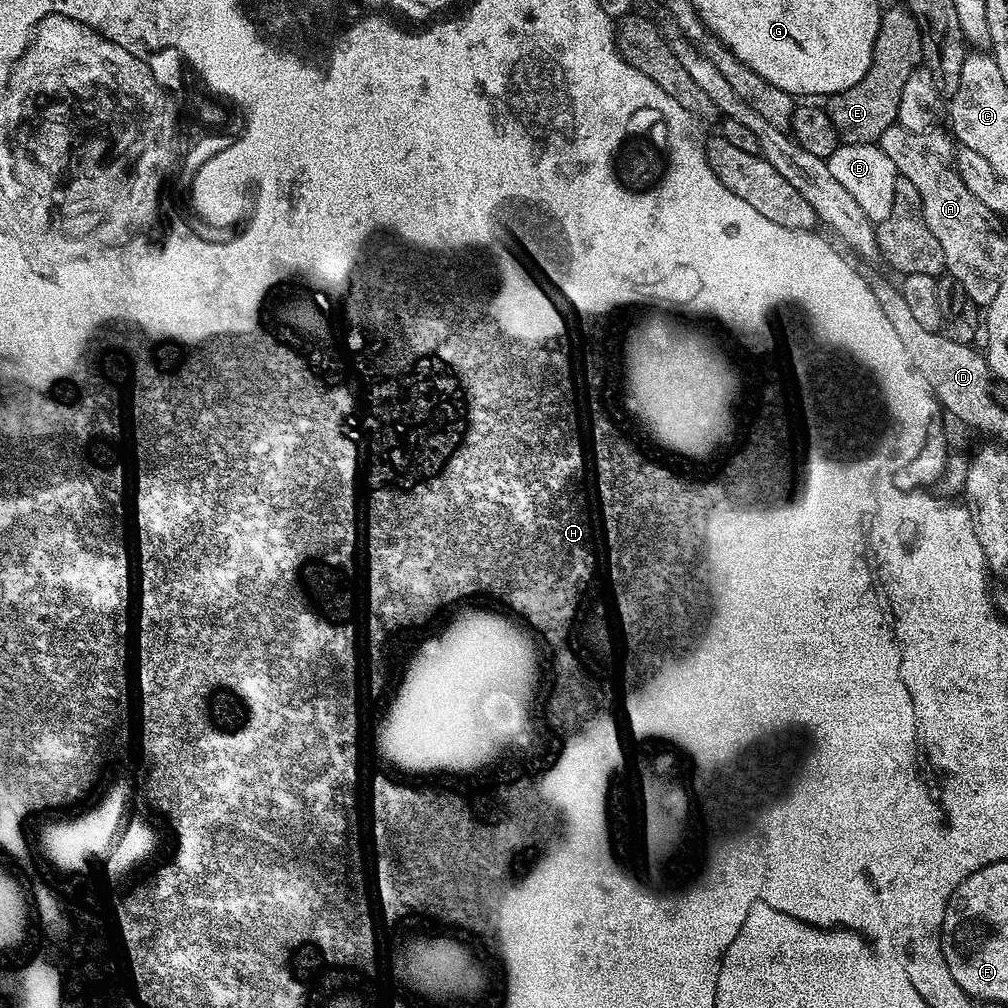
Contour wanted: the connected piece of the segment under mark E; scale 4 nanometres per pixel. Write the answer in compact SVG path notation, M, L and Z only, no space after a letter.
M896 2L893 8L885 7L880 18L878 38L874 42L872 65L870 70L866 70L866 78L850 86L850 90L842 90L826 100L830 122L834 122L834 130L843 143L877 143L881 134L891 124L897 123L902 90L906 90L910 74L921 67L923 59L922 34L914 14L910 14L910 10L900 2Z

